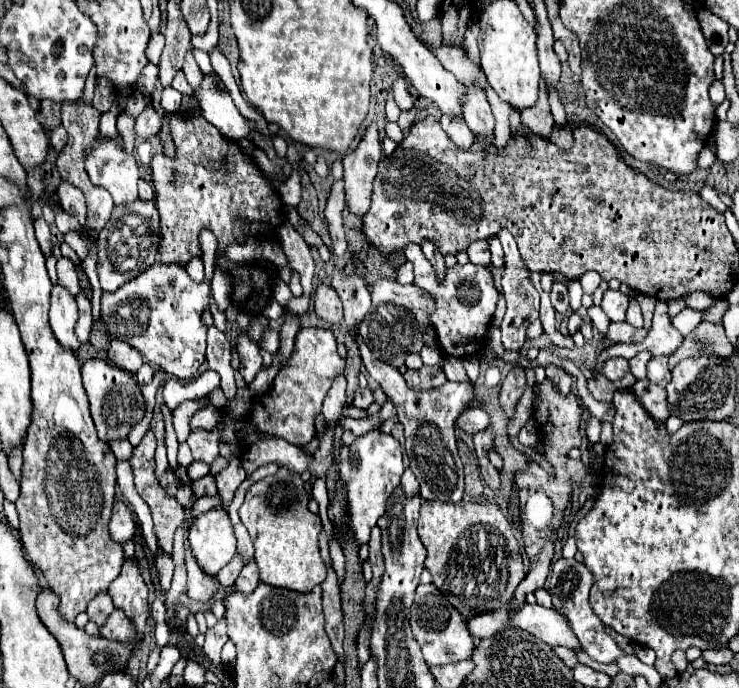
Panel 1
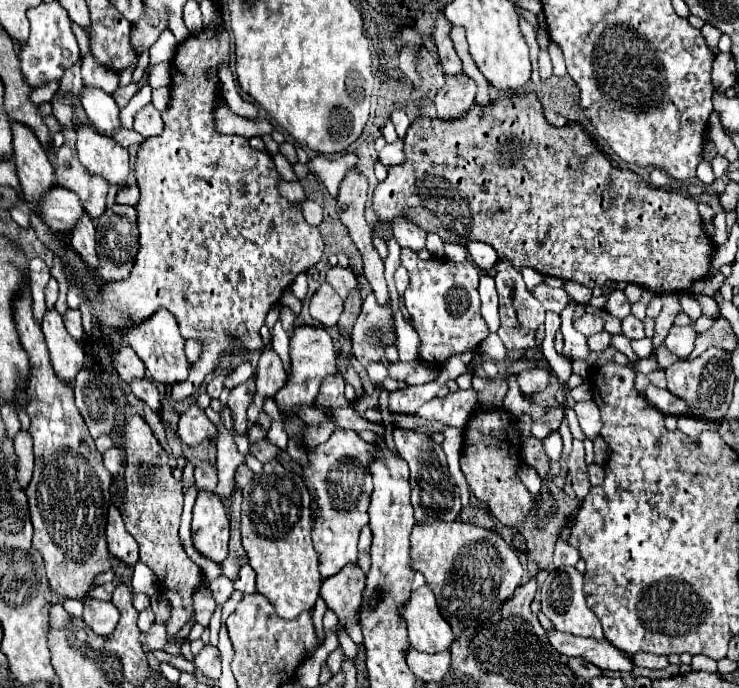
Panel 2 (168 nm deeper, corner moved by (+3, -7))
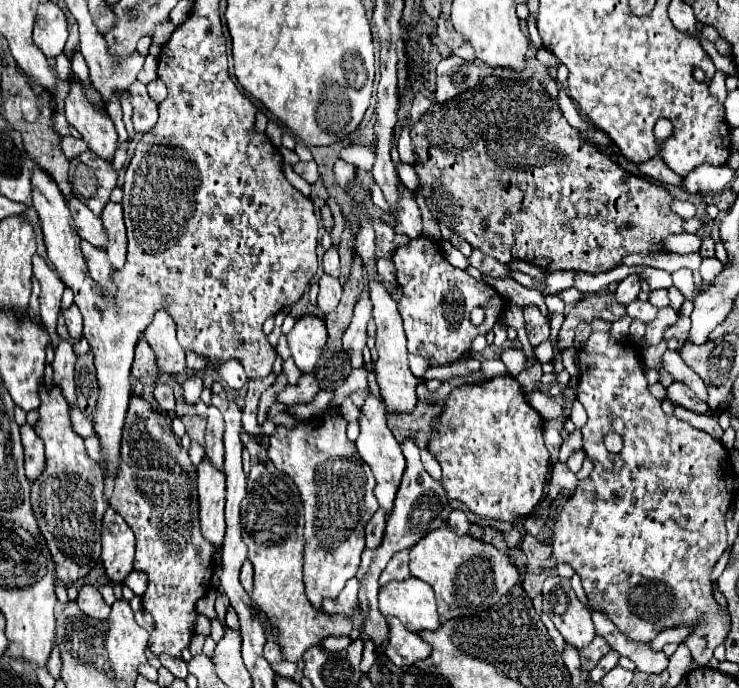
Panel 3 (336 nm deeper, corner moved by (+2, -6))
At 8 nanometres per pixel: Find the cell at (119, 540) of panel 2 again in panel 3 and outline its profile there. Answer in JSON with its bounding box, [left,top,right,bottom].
[101,507,135,583]

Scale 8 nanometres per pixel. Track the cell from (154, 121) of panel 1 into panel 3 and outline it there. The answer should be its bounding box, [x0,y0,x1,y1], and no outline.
[127,81,157,133]

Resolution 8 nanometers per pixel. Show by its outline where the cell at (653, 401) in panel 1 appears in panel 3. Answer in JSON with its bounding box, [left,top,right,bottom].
[667,381,709,413]

